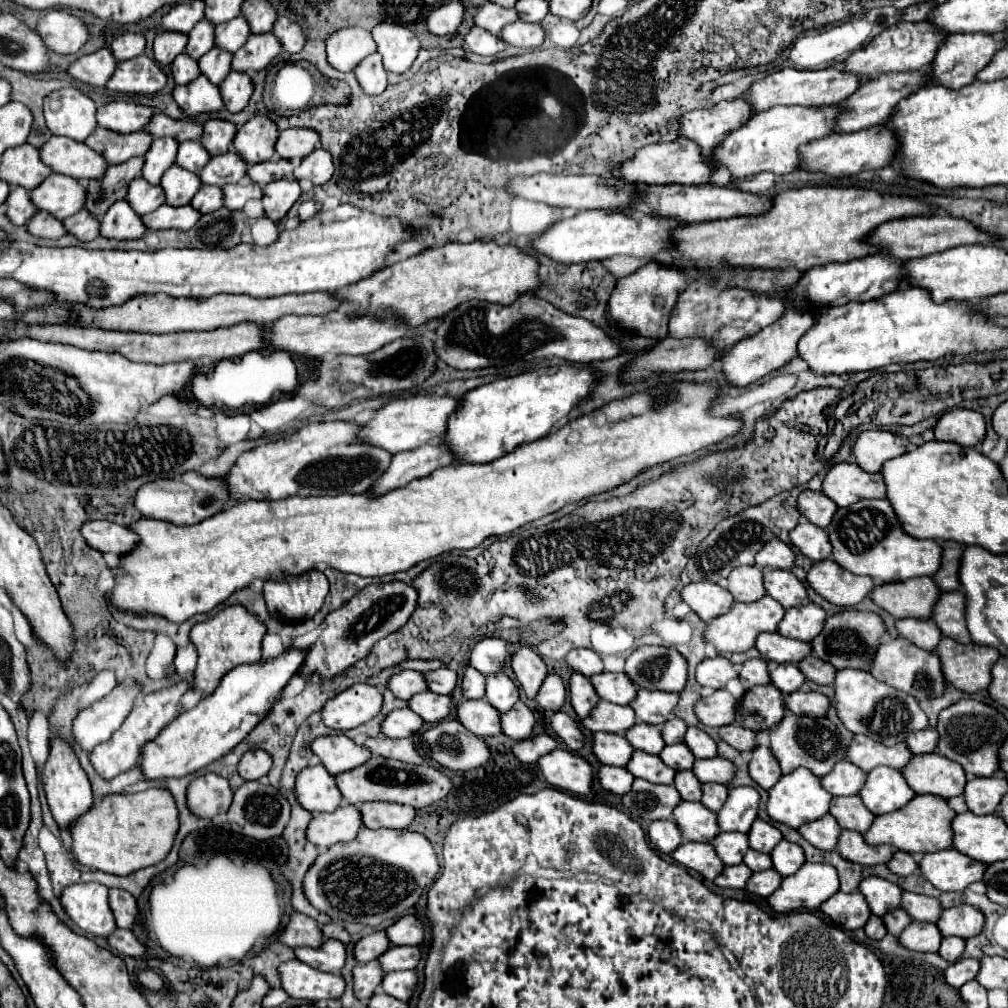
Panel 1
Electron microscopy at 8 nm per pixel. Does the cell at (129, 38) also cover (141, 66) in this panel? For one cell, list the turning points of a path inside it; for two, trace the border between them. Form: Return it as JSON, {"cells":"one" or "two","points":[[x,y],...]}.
{"cells":"two","points":[[118,61],[130,60],[131,58],[136,58],[137,56],[140,56],[142,53],[144,53]]}

